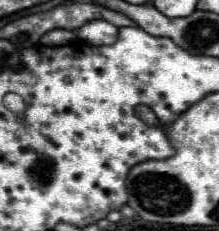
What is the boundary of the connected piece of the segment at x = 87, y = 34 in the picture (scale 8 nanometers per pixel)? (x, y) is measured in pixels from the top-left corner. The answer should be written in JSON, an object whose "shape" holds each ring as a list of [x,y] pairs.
{"shape":[[[93,20],[87,22],[81,30],[79,30],[79,38],[91,46],[109,46],[111,42],[115,42],[119,34],[119,28],[105,22],[105,20]]]}

